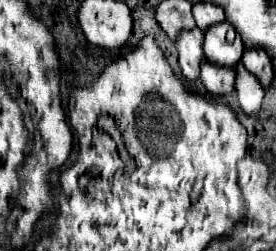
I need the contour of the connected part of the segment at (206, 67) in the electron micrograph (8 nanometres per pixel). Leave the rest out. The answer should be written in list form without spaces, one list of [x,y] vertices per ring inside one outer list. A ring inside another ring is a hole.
[[[202,62],[200,78],[210,94],[226,96],[226,94],[234,92],[232,84],[236,82],[236,70],[226,68],[226,66],[218,66],[218,64],[210,64],[210,62]]]

